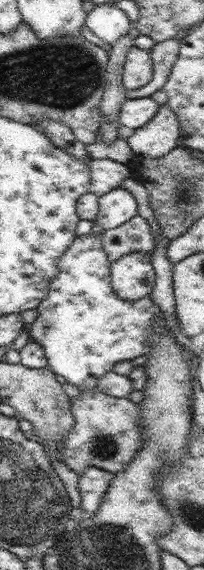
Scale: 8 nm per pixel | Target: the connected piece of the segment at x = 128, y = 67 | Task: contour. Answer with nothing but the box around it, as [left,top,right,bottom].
[122,46,153,91]

